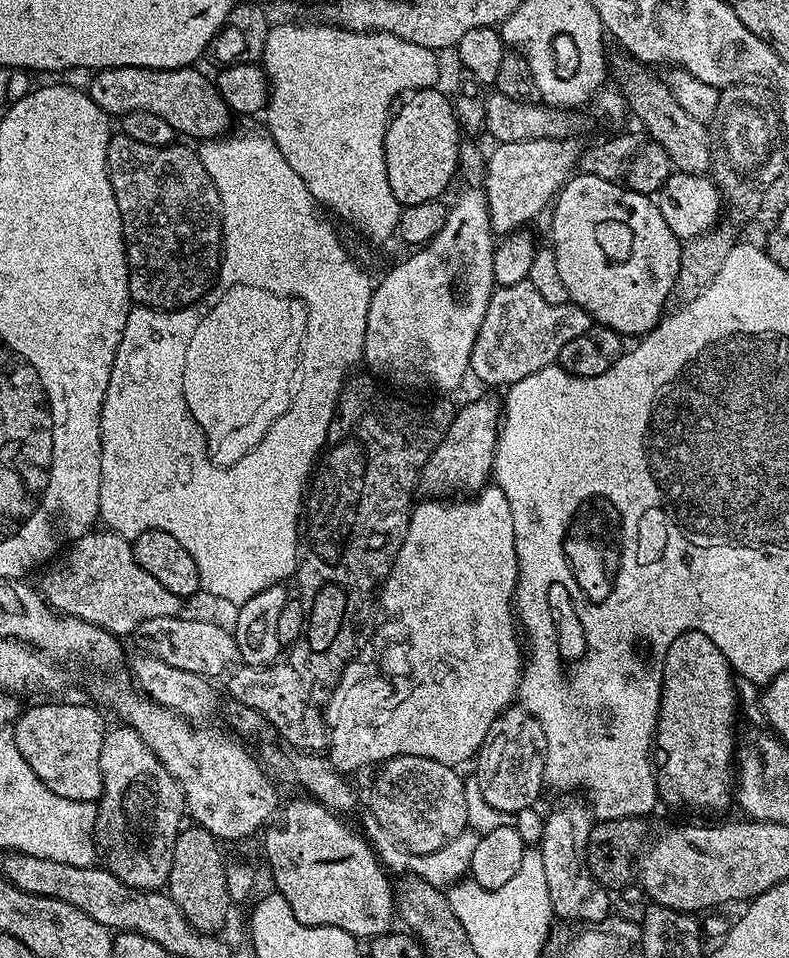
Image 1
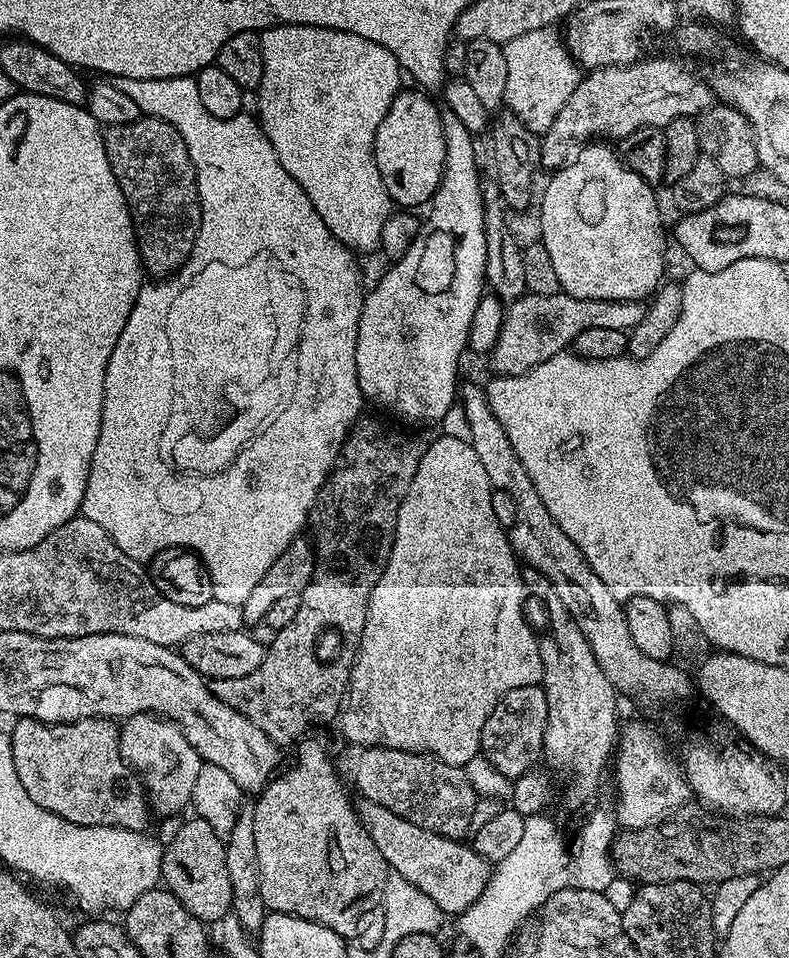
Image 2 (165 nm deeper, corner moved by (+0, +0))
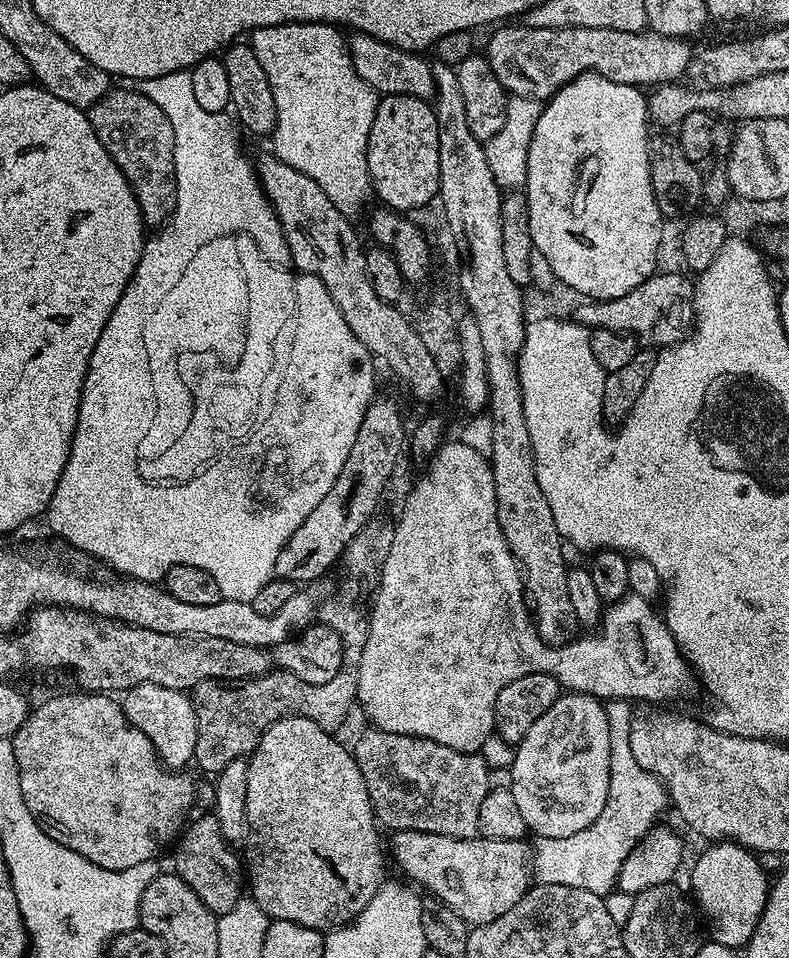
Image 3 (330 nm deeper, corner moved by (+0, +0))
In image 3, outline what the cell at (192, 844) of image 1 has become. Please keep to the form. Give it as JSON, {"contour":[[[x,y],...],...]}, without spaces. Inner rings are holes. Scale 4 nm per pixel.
{"contour":[[[197,815],[180,833],[175,841],[176,865],[174,871],[177,876],[202,898],[202,902],[209,910],[217,916],[226,914],[226,910],[234,907],[234,902],[242,898],[242,892],[246,884],[246,876],[242,871],[242,860],[233,845],[222,834],[222,826],[218,826],[215,815]],[[197,819],[197,820],[196,820]],[[196,820],[196,821],[195,821]],[[237,856],[237,857],[236,857]]]}

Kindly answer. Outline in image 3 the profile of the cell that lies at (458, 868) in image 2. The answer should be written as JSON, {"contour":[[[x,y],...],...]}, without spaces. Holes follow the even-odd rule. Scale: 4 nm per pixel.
{"contour":[[[402,830],[401,832],[392,832],[392,852],[390,848],[390,856],[396,859],[396,864],[409,876],[407,879],[413,885],[421,884],[425,889],[425,893],[431,894],[436,899],[446,902],[446,906],[450,906],[450,910],[454,910],[459,916],[468,923],[469,926],[477,924],[485,924],[486,922],[494,922],[494,918],[502,918],[502,914],[506,914],[506,910],[511,910],[520,899],[528,893],[530,885],[533,883],[532,865],[530,863],[530,848],[524,840],[486,840],[483,838],[473,838],[470,840],[459,840],[458,838],[450,838],[446,834],[426,834],[418,830]]]}

